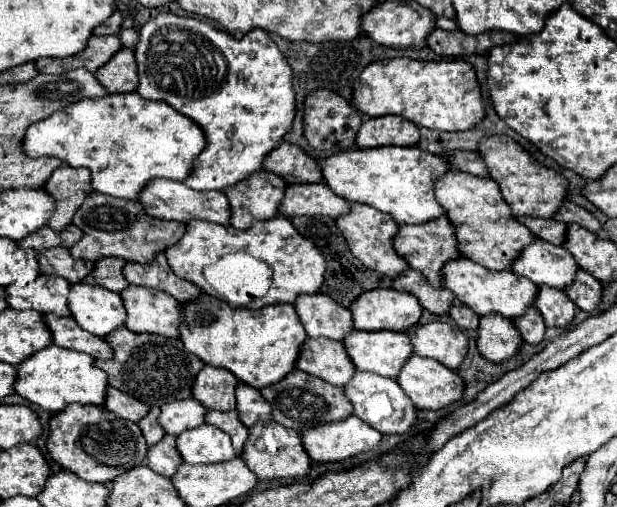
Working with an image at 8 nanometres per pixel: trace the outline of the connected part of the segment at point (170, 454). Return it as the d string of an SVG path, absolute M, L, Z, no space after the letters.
M166 434L158 444L148 448L146 460L148 460L148 466L154 472L158 472L162 476L168 476L168 478L172 478L176 474L178 466L184 462L182 456L178 454L176 438L170 436L170 434Z

